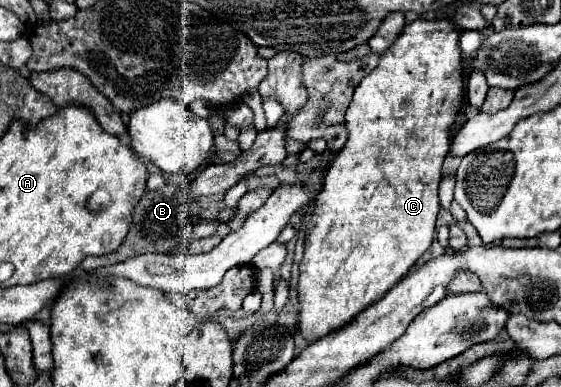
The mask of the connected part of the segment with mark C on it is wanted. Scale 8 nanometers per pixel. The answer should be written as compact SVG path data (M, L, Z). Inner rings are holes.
M417 19L409 25L405 25L405 29L397 37L397 41L389 47L389 51L385 55L381 55L381 61L375 67L375 71L371 71L371 75L367 75L357 85L351 105L345 115L349 139L345 143L345 147L331 159L331 163L327 167L327 173L323 177L323 187L321 187L319 195L315 197L315 211L311 213L311 219L309 219L307 231L305 231L305 257L301 261L301 275L299 275L299 305L301 305L299 327L307 339L321 339L321 337L341 329L359 311L363 311L365 307L369 307L371 303L381 299L391 287L395 287L395 283L431 247L433 235L435 235L435 219L439 213L437 189L439 189L439 181L441 181L441 167L443 167L445 155L449 153L451 129L455 125L455 115L459 113L463 103L465 103L465 83L463 83L463 57L461 57L461 49L459 49L459 29L447 19L433 19L433 21Z

